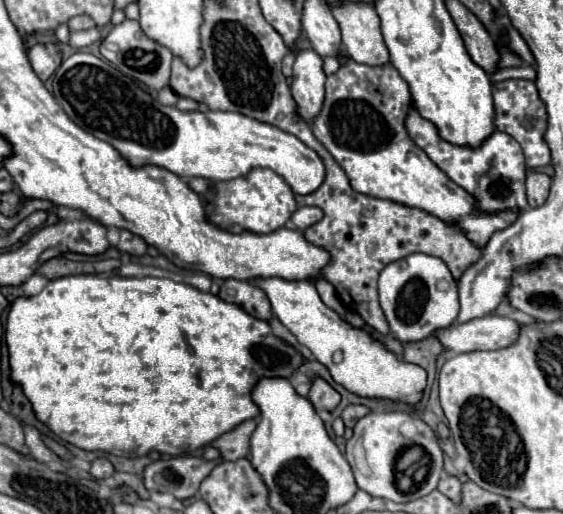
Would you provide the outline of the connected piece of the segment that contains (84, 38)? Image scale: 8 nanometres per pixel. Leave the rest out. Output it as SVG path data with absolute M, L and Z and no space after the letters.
M87 29L87 31L75 31L71 33L71 39L69 39L69 45L75 47L75 49L83 49L83 47L89 47L91 43L99 41L101 39L101 33L99 29Z

